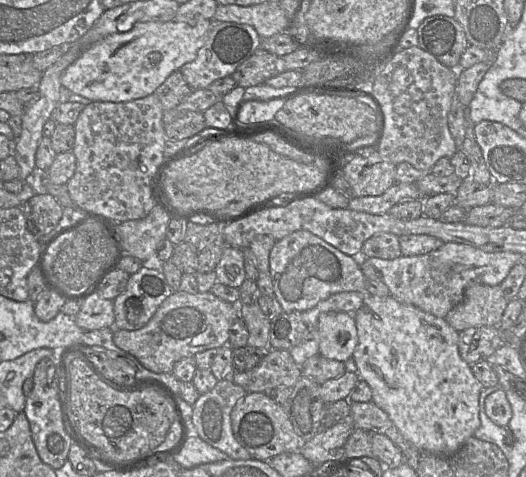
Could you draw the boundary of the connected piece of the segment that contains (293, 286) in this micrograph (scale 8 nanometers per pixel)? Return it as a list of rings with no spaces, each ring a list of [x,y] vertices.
[[[299,230],[275,242],[269,255],[274,295],[285,312],[304,312],[340,292],[366,293],[359,257],[350,257],[320,237]]]

